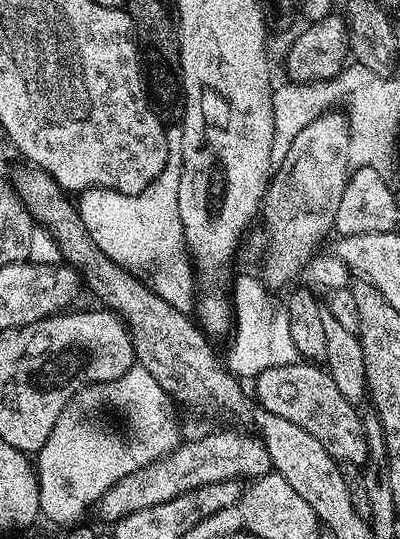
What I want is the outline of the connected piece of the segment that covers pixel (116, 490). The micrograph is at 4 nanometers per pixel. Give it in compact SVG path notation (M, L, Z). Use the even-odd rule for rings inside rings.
M218 430L195 442L183 441L159 462L153 462L114 484L100 503L100 511L107 518L107 523L119 522L122 518L132 516L132 512L162 504L204 484L223 482L228 478L253 480L262 474L271 473L270 457L262 442L254 436L248 438L244 435L247 433L238 433L242 434L232 430Z

